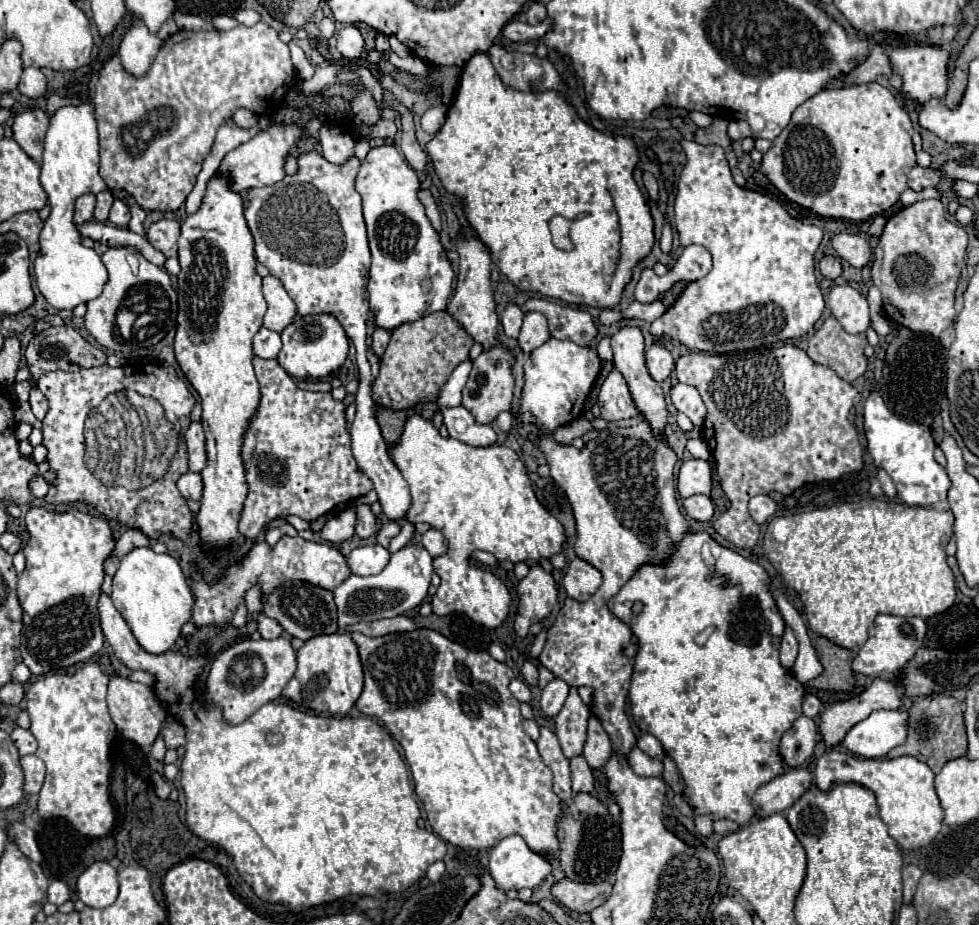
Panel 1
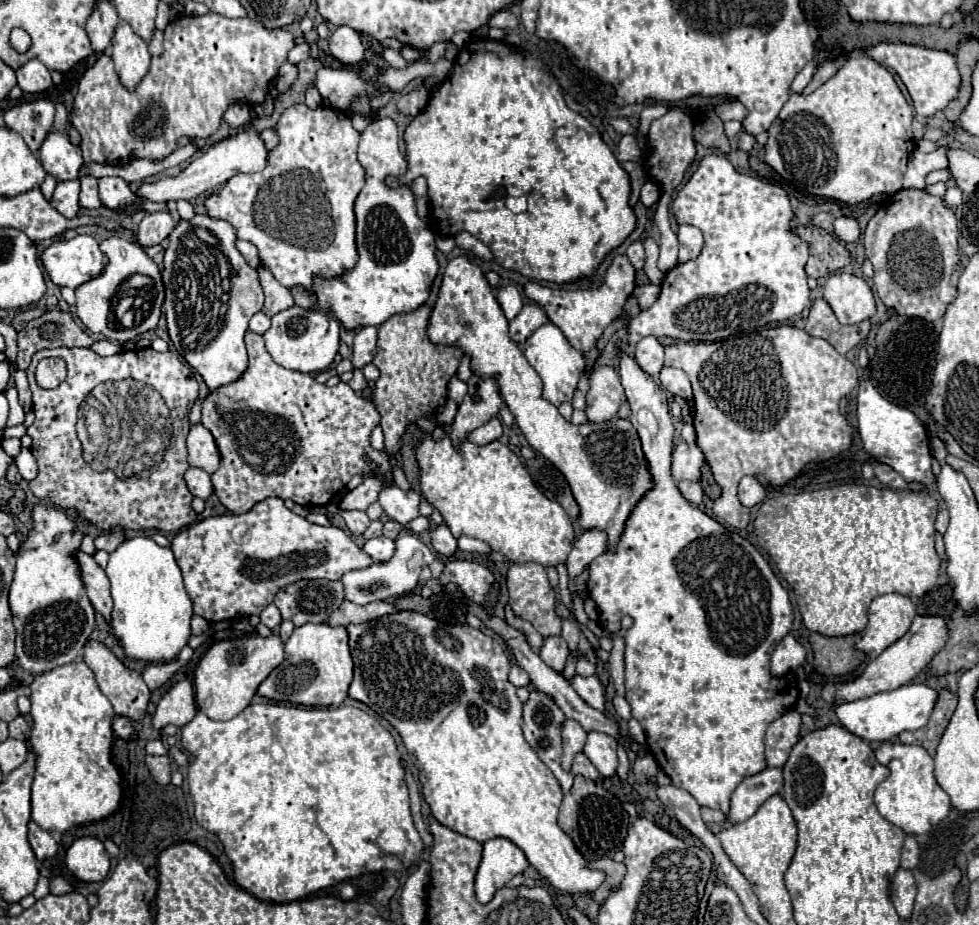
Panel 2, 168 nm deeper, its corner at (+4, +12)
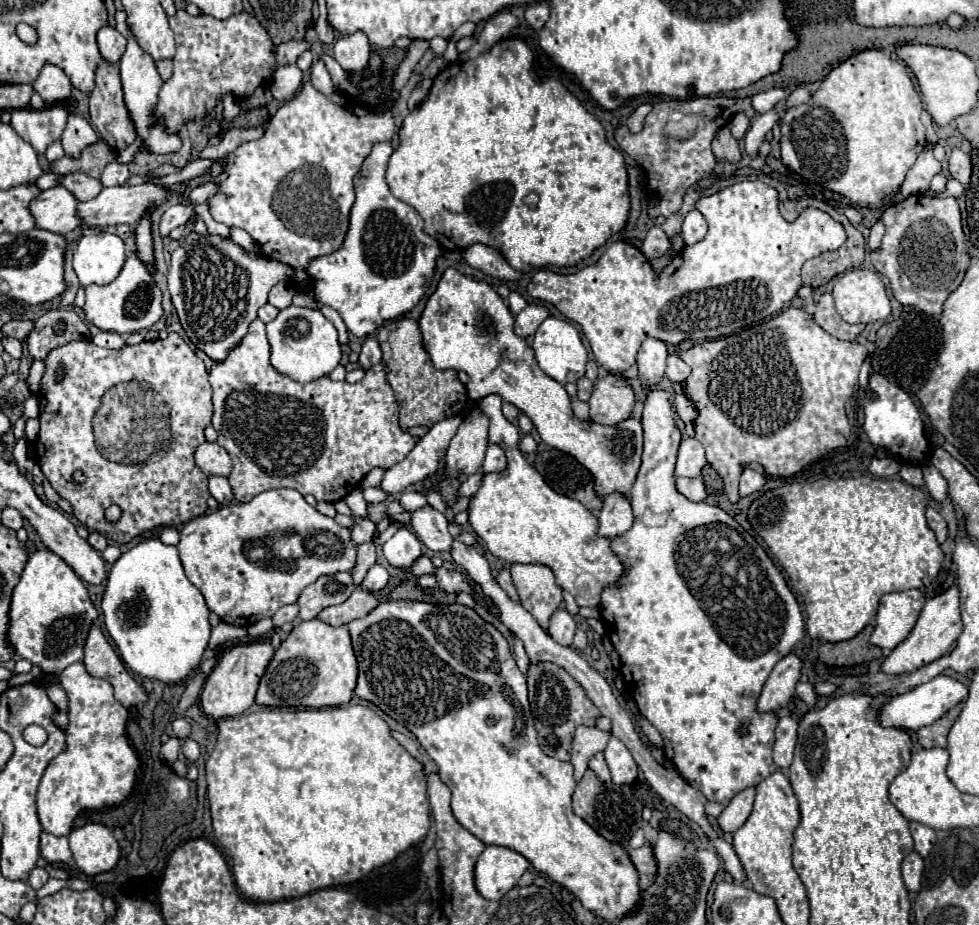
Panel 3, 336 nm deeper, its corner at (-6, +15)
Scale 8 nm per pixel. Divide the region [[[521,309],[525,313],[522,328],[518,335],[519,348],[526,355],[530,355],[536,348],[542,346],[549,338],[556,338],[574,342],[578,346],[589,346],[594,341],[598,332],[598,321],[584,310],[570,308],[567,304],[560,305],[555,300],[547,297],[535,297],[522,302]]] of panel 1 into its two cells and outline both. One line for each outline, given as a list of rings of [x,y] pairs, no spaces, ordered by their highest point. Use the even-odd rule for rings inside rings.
[[[535,297],[522,302],[524,313],[536,311],[544,314],[548,321],[550,337],[557,340],[574,342],[578,346],[589,346],[598,332],[598,321],[584,310],[560,305],[547,297]]]
[[[536,311],[525,313],[522,328],[517,338],[522,352],[530,355],[536,348],[539,348],[539,346],[542,346],[544,342],[549,340],[549,338],[550,331],[546,316]]]

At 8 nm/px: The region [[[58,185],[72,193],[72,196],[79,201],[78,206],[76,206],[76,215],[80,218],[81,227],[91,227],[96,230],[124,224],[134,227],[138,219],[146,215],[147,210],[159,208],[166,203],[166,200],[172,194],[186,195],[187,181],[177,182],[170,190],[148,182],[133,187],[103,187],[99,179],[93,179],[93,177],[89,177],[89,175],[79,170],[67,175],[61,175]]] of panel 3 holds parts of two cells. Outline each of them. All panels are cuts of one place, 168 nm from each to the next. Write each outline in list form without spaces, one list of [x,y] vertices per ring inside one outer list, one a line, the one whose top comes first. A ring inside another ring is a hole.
[[[81,170],[61,175],[58,185],[72,193],[72,196],[76,197],[79,202],[90,201],[103,189],[99,179],[93,179]]]
[[[187,181],[177,182],[170,190],[164,189],[162,186],[150,184],[148,182],[135,186],[112,186],[103,187],[100,194],[90,199],[90,201],[78,202],[76,206],[76,215],[80,218],[81,227],[106,229],[119,225],[135,226],[135,223],[142,216],[146,215],[147,210],[159,208],[166,203],[166,200],[172,194],[178,193],[180,196],[186,195]]]

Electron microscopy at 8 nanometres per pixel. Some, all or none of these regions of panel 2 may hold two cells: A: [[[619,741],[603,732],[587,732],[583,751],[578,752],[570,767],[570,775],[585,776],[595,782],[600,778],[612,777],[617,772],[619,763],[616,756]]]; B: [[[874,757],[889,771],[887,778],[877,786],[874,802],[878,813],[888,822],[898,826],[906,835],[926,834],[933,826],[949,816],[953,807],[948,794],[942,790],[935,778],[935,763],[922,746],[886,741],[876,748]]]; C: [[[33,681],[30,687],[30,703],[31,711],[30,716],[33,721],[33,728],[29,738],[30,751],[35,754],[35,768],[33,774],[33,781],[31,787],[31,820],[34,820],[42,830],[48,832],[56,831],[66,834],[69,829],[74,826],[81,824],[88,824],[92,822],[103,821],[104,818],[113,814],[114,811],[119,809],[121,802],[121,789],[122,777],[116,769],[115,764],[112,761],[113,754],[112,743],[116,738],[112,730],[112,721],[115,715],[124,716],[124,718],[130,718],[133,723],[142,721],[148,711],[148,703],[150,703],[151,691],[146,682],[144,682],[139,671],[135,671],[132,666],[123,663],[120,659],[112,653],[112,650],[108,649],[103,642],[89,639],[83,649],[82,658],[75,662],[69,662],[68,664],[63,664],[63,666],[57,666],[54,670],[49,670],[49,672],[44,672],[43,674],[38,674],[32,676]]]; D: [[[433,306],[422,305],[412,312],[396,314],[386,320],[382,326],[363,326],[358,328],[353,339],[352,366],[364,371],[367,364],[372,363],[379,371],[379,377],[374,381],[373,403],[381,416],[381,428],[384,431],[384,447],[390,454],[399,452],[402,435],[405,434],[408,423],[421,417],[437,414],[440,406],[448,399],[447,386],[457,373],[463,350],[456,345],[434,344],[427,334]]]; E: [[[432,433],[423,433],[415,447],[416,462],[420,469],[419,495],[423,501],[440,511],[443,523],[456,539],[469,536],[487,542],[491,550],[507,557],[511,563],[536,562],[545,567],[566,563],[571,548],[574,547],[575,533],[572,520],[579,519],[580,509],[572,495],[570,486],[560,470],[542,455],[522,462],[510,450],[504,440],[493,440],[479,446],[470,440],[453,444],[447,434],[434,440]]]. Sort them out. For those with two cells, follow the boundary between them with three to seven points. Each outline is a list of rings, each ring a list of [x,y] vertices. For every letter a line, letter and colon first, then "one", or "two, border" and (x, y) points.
A: two, border (583, 750), (583, 753), (601, 777)
B: one
C: two, border (82, 658), (93, 673), (99, 690), (110, 702), (115, 714)
D: two, border (378, 327), (376, 353), (371, 362)
E: two, border (524, 462), (524, 468), (533, 483), (549, 499), (555, 501), (565, 511), (570, 521)

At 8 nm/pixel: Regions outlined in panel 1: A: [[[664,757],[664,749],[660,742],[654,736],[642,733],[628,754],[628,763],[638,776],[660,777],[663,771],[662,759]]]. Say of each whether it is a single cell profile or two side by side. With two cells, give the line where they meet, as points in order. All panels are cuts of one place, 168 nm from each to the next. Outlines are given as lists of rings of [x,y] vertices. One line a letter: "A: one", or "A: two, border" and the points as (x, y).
A: two, border (635, 745), (645, 753), (661, 760)

